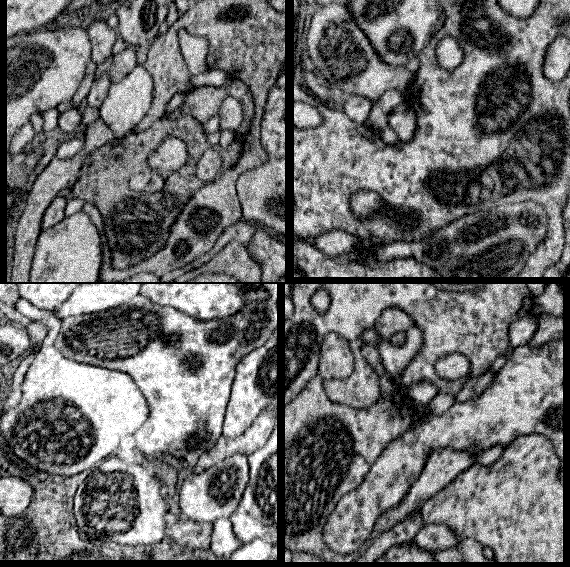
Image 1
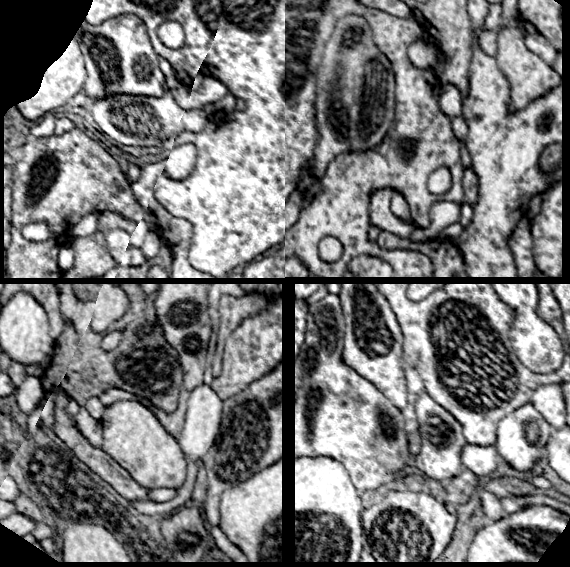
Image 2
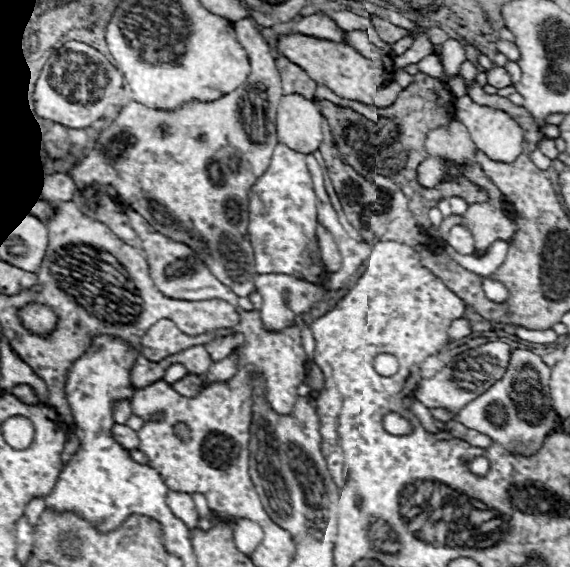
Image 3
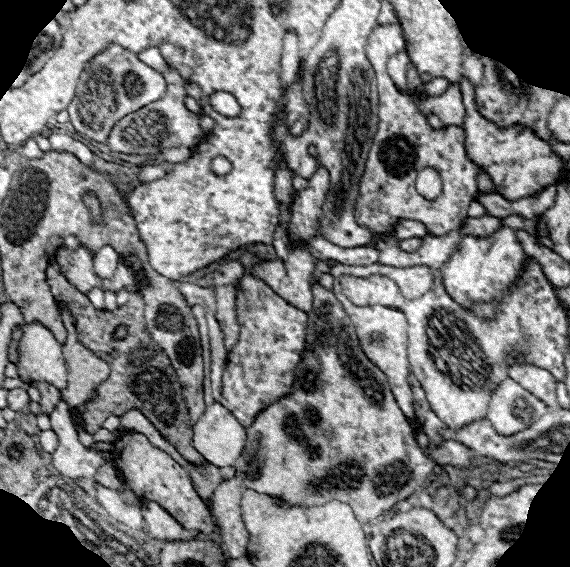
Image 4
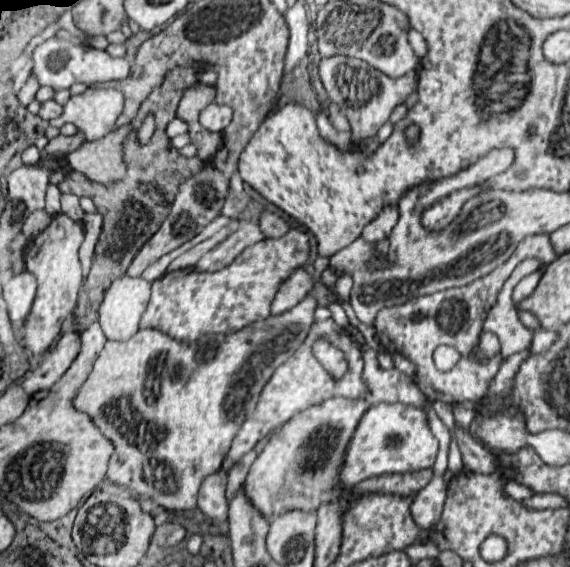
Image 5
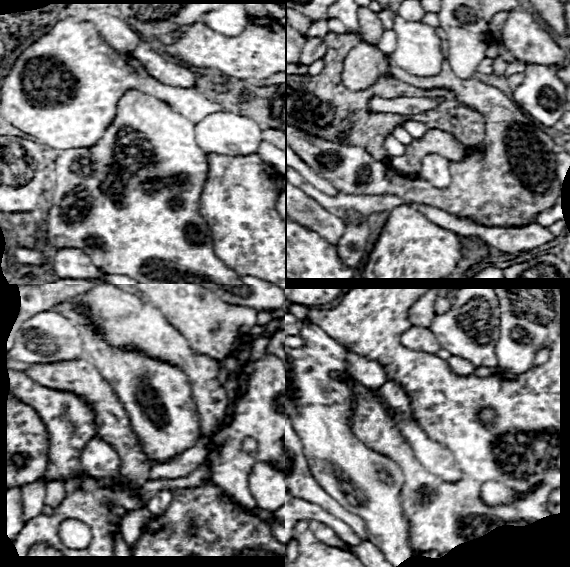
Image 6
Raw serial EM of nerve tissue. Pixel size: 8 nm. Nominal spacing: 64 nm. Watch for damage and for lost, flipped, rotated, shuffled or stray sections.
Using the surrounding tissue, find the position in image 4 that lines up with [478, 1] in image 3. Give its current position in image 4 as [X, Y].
[12, 479]

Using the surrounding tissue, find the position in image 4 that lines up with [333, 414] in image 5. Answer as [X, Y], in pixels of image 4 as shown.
[426, 314]

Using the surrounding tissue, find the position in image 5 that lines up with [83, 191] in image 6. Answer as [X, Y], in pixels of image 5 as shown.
[146, 465]

